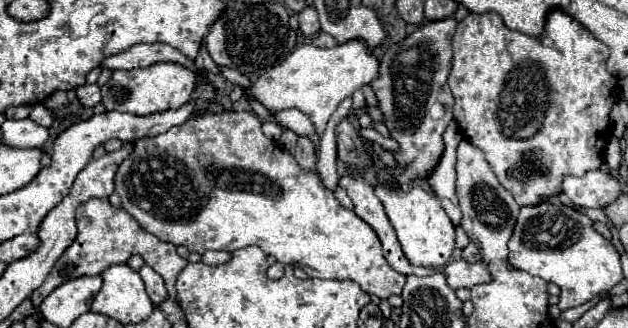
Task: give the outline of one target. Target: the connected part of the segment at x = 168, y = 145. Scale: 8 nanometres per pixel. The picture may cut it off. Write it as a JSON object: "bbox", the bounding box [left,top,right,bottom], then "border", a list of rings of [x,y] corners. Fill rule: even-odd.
{"bbox":[115,111,407,299],"border":[[[223,111],[217,115],[207,115],[207,117],[197,117],[197,119],[187,119],[183,125],[179,127],[171,127],[167,133],[161,133],[157,137],[145,137],[135,141],[135,149],[133,153],[119,165],[117,175],[115,175],[115,191],[121,197],[121,207],[139,221],[139,225],[143,229],[147,229],[151,235],[159,237],[161,241],[173,243],[173,245],[185,245],[191,253],[199,253],[203,255],[205,251],[213,249],[213,251],[237,251],[241,247],[247,245],[257,245],[261,247],[267,255],[273,255],[279,263],[283,265],[291,265],[291,267],[301,267],[309,277],[317,277],[317,279],[349,279],[355,281],[365,293],[369,295],[377,295],[379,299],[387,299],[391,295],[401,295],[401,289],[407,281],[405,275],[397,273],[383,257],[381,251],[381,241],[377,237],[377,233],[365,223],[361,221],[351,209],[345,209],[335,197],[333,193],[321,183],[319,175],[315,171],[305,171],[299,167],[299,163],[295,161],[295,157],[281,149],[275,141],[267,139],[261,131],[261,121],[253,115],[253,113],[239,113],[239,111]]]}

